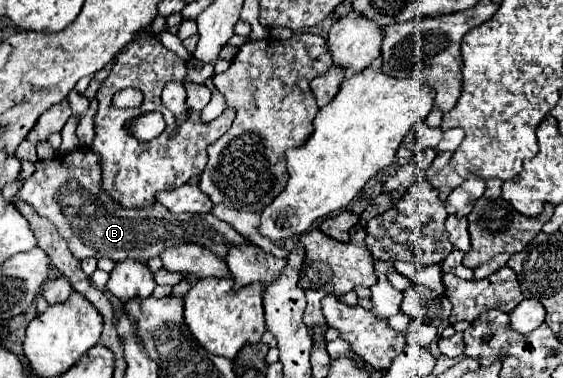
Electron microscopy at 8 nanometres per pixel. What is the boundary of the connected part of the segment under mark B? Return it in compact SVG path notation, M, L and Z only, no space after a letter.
M87 147L69 155L57 155L51 161L37 161L35 173L23 183L17 199L29 203L39 217L49 219L77 259L107 257L115 263L125 259L147 263L173 245L195 243L225 261L231 245L251 245L247 237L239 235L229 223L211 213L173 215L161 203L147 209L121 209L109 195L103 193L99 157Z

